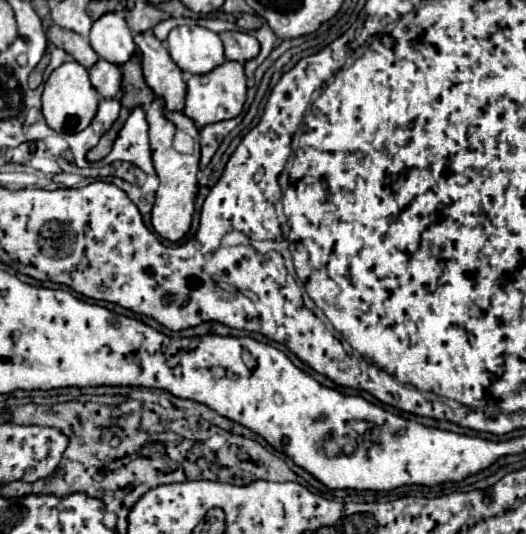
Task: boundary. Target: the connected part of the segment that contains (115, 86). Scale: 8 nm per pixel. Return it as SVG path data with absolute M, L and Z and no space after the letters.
M98 60L96 66L92 66L88 72L90 72L92 86L96 88L96 92L102 98L114 98L120 92L122 72L116 64L106 62L106 60Z

